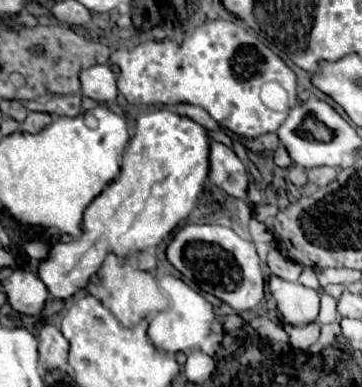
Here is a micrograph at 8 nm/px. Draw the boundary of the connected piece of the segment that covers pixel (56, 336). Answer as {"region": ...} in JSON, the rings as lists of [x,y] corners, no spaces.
{"region":[[[44,324],[38,332],[38,354],[44,370],[56,370],[66,364],[68,340],[54,324]]]}

